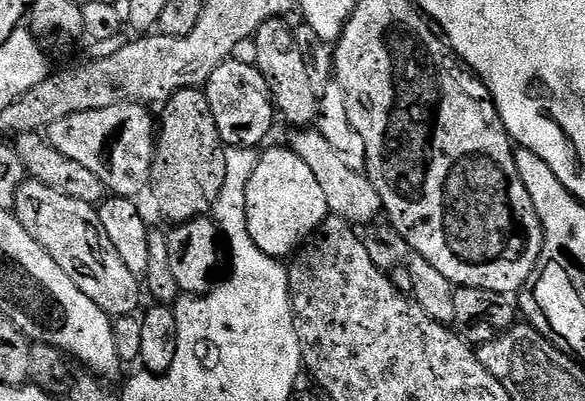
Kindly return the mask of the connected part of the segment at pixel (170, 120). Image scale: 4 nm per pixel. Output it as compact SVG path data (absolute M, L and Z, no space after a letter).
M201 89L181 90L165 103L156 134L154 163L150 169L149 189L170 224L188 222L211 213L218 197L226 189L226 153L212 108Z

